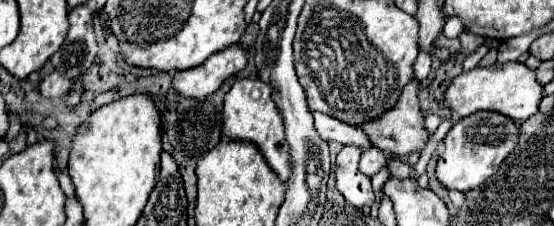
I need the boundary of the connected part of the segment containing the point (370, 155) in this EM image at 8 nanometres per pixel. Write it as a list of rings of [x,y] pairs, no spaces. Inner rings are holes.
[[[366,148],[362,150],[360,172],[366,176],[374,176],[382,168],[384,162],[386,162],[386,154],[382,154],[378,148]]]

